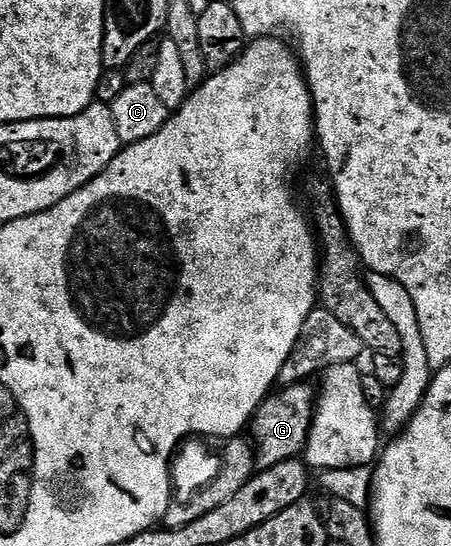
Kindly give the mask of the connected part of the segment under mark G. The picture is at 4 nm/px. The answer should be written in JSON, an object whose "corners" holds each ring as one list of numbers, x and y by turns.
{"corners":[[303,382,273,391,258,406,250,421,250,439,256,452,257,469,278,466,278,462,297,459,308,444,312,419,316,413,317,389]]}

